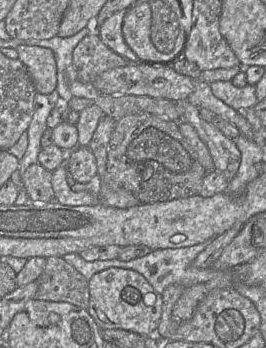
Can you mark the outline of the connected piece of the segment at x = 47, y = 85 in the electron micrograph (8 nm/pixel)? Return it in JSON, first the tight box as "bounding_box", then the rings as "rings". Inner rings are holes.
{"bounding_box":[16,45,57,94],"rings":[[[19,45],[16,48],[19,59],[26,66],[38,93],[50,94],[57,87],[57,63],[52,50]]]}

